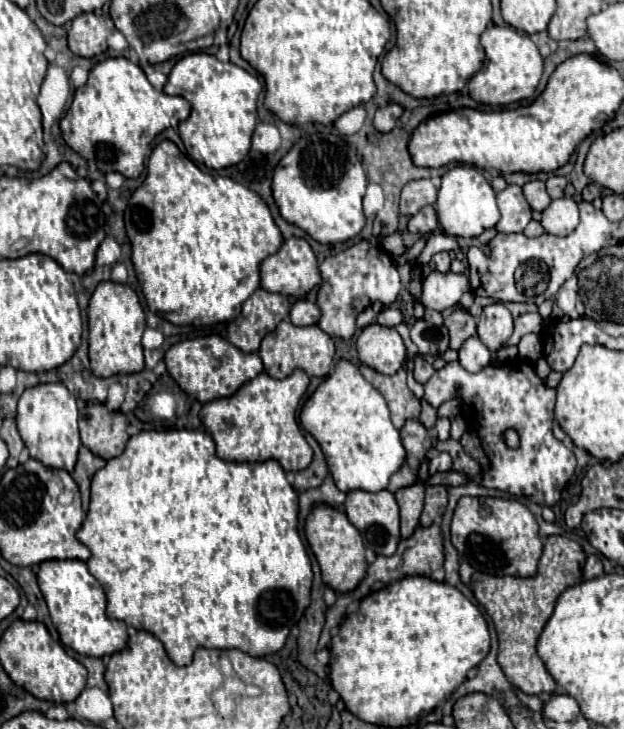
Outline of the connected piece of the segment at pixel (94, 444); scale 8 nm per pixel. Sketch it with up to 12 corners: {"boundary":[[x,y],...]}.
{"boundary":[[99,402],[79,412],[81,442],[103,460],[123,454],[125,416]]}

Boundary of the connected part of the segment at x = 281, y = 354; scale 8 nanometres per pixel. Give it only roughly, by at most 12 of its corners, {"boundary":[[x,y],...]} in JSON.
{"boundary":[[283,320],[261,342],[265,372],[325,378],[335,342],[319,326]]}

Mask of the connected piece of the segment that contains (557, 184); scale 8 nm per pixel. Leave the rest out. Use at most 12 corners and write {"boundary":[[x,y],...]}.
{"boundary":[[551,176],[547,192],[551,198],[563,198],[567,188],[565,176]]}

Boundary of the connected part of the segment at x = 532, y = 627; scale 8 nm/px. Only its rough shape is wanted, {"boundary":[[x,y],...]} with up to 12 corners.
{"boundary":[[549,536],[533,578],[473,574],[497,662],[525,694],[553,696],[537,640],[583,548]]}

